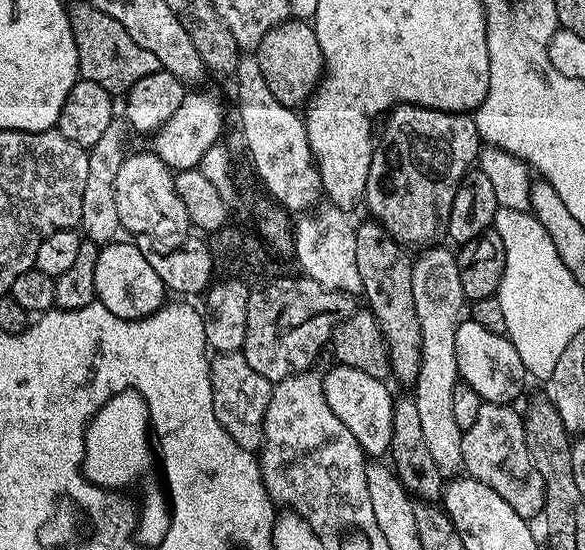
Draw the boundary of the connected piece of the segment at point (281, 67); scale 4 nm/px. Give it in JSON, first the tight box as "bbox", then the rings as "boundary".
{"bbox":[257,17,323,109],"boundary":[[[294,17],[287,22],[269,29],[257,48],[257,58],[262,76],[269,85],[270,92],[281,105],[299,109],[315,94],[323,77],[323,54],[317,45],[317,33],[310,22]]]}

